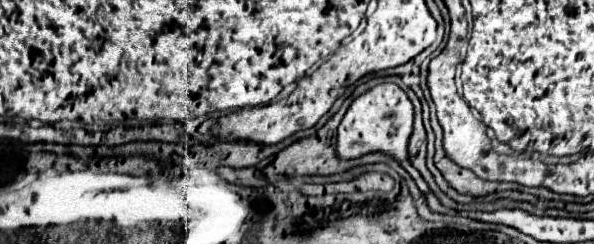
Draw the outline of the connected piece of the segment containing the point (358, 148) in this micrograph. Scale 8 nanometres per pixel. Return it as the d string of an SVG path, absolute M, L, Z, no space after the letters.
M394 83L376 85L368 93L354 99L354 103L348 107L348 111L346 111L346 115L344 115L344 119L338 127L336 155L338 155L338 159L358 159L366 153L376 153L376 151L388 153L410 173L410 177L414 179L414 183L418 185L418 189L426 197L430 211L446 213L446 207L430 203L430 199L434 199L432 191L428 189L422 175L408 161L408 139L410 139L410 133L412 133L412 119L414 119L414 107L412 107L410 99L406 97L406 93L398 85L394 85Z

